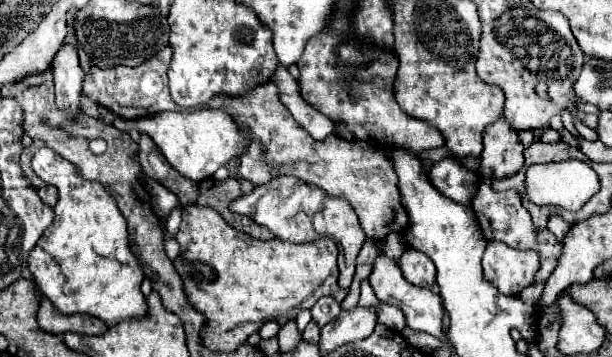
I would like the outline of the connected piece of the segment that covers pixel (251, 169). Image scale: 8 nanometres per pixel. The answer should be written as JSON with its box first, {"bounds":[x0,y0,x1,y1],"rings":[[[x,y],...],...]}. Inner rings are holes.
{"bounds":[212,82,408,240],"rings":[[[272,82],[256,86],[238,98],[216,96],[212,108],[222,108],[240,124],[242,132],[258,142],[250,142],[248,152],[240,158],[240,176],[250,180],[254,186],[268,184],[270,178],[296,176],[306,180],[330,196],[344,198],[352,204],[358,220],[370,240],[384,240],[390,232],[402,234],[408,226],[408,214],[400,202],[398,178],[390,160],[380,148],[366,146],[360,142],[344,140],[336,134],[324,140],[314,140],[300,124],[292,118],[288,108],[278,98],[278,88]],[[258,144],[258,146],[256,146]]]}

